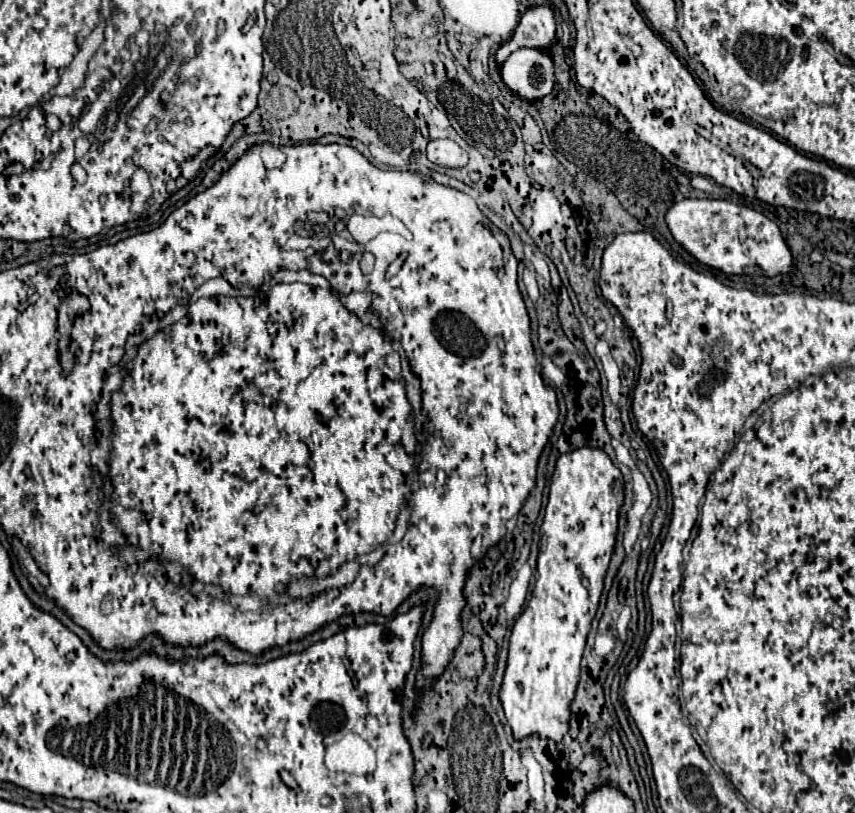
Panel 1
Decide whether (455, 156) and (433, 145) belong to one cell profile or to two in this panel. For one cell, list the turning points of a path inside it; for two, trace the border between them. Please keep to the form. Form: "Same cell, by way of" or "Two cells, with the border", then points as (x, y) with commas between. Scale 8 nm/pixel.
Same cell, by way of (446, 146)

